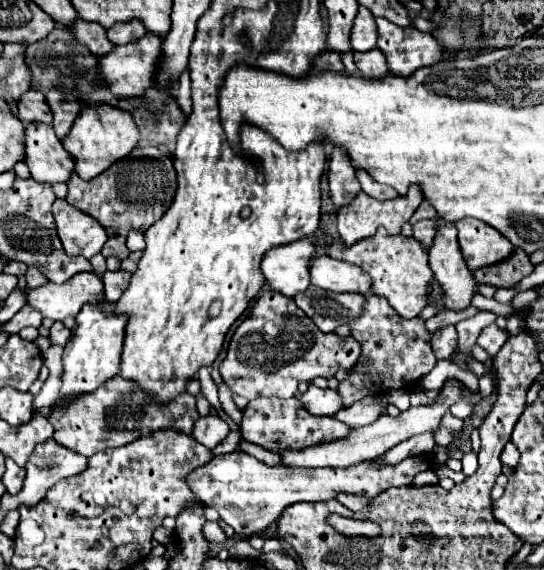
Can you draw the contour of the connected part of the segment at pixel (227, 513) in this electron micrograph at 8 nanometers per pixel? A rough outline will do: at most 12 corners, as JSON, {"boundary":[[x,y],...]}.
{"boundary":[[234,451],[186,475],[238,535],[292,503],[368,499],[412,483],[428,457],[346,469],[266,467]]}

